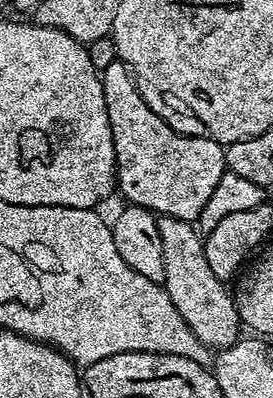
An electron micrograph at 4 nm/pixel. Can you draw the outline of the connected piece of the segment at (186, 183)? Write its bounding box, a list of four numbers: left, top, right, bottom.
[100,61,227,222]

